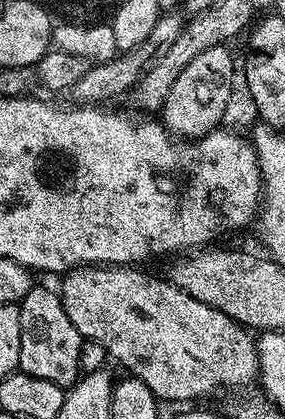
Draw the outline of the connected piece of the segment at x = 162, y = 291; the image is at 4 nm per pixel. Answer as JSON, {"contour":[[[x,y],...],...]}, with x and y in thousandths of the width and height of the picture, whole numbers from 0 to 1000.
{"contour":[[[295,632],[267,642],[249,642],[242,652],[214,663],[218,690],[211,687],[211,706],[218,711],[218,730],[239,752],[239,761],[253,761],[253,780],[267,780],[267,790],[281,790],[291,809],[333,811],[365,828],[375,854],[418,862],[442,878],[439,888],[460,900],[491,905],[519,924],[519,933],[533,933],[558,959],[582,957],[667,957],[653,962],[695,962],[705,947],[737,947],[761,928],[849,928],[860,919],[877,919],[909,907],[905,885],[905,828],[895,807],[884,802],[881,788],[856,776],[839,776],[832,766],[818,766],[800,752],[786,752],[786,742],[772,742],[758,733],[730,733],[730,723],[702,723],[702,714],[674,714],[674,704],[660,704],[632,685],[618,685],[589,666],[568,671],[554,661],[537,661],[526,652],[495,652],[502,644],[484,637],[446,637],[435,632]]]}

